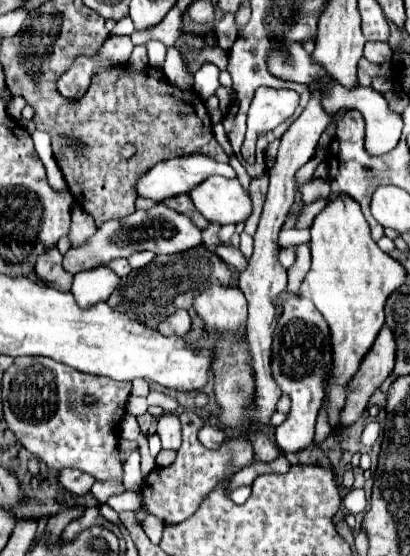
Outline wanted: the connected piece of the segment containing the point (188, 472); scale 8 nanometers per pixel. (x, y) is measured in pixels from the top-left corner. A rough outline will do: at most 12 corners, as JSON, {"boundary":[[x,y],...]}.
{"boundary":[[196,412],[180,414],[176,460],[142,482],[138,524],[164,526],[198,510],[224,476],[252,464],[244,438],[200,444]]}

